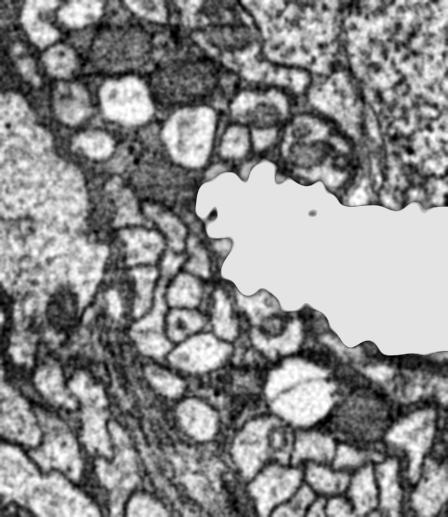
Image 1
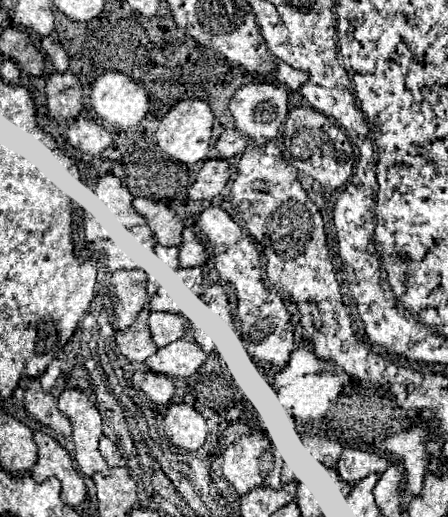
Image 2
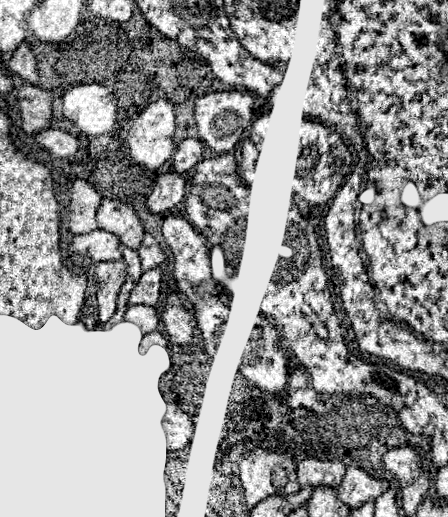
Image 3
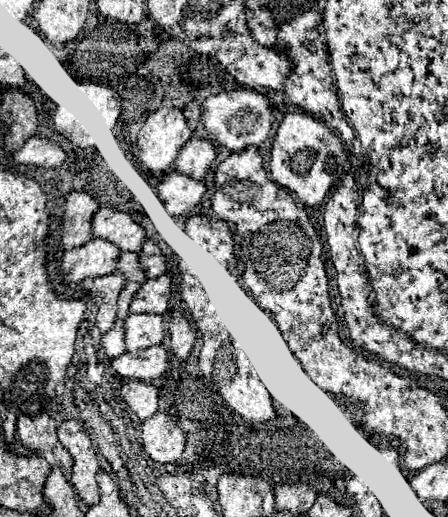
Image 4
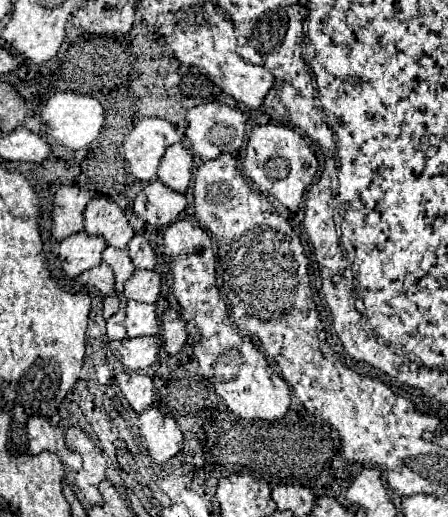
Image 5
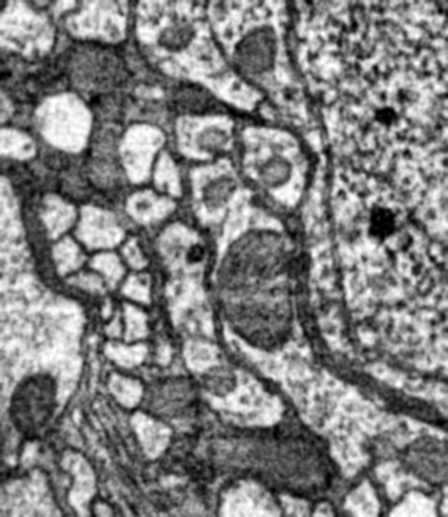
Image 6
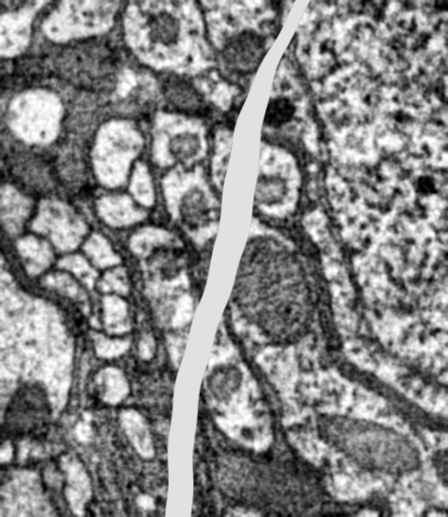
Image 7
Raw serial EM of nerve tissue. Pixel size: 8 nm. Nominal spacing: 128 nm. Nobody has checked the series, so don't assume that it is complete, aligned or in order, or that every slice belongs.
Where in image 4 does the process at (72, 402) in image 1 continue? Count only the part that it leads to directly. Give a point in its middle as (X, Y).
(39, 432)

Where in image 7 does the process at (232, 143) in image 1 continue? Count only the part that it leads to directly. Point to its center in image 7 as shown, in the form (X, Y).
(142, 187)

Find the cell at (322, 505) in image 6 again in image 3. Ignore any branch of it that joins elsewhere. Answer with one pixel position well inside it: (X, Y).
(359, 486)

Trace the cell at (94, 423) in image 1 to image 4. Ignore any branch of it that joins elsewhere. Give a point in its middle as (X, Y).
(71, 434)

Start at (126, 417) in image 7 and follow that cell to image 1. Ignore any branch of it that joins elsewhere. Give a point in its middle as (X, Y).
(197, 418)

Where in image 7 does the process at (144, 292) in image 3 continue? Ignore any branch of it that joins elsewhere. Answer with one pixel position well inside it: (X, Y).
(117, 281)

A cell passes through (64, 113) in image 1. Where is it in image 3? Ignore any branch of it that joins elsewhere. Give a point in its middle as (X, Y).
(37, 105)

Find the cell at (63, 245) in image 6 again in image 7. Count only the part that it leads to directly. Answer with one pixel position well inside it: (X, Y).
(36, 255)

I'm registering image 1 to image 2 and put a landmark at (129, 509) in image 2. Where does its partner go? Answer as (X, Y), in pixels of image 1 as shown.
(132, 506)

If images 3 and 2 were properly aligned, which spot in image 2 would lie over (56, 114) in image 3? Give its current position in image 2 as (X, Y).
(72, 105)

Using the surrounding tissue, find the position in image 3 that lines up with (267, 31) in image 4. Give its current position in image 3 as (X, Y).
(252, 40)

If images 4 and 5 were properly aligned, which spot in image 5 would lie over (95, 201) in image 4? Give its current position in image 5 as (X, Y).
(99, 195)

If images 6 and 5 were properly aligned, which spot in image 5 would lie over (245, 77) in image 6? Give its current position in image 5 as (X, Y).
(247, 71)

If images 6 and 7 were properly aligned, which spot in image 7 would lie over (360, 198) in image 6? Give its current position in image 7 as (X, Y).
(373, 203)

